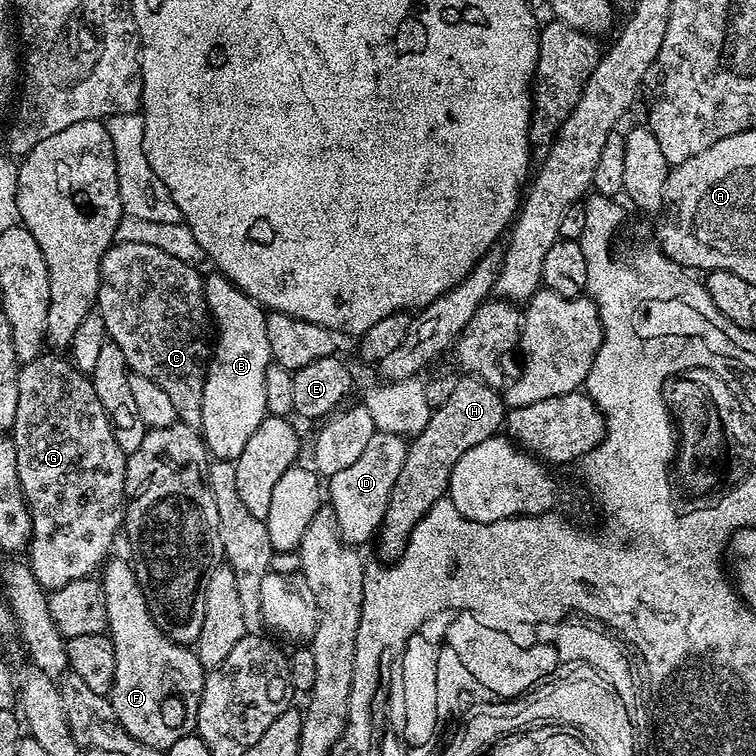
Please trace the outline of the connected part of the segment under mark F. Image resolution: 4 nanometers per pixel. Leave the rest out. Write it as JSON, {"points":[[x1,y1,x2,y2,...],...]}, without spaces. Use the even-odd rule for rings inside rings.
{"points":[[109,559,99,582,106,598,107,636,114,644,115,671,110,693,114,714,130,738,167,750,178,738,195,733,206,670,191,647,175,644,158,630,131,563]]}

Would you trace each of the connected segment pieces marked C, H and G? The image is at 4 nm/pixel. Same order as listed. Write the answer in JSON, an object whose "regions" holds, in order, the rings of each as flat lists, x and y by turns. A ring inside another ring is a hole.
{"regions":[[[142,242,113,243,100,263,100,285,94,305,102,322,106,322,108,339,114,341,118,350,126,354,129,369,150,382,158,382,174,402,179,423,199,425,202,418,202,390,208,373,210,359,210,313,204,297,205,277,194,264,182,262,158,250,158,246,146,246]],[[465,375,460,379,464,380,452,384,446,399,433,407,430,422,426,422,418,435,411,437,406,462,402,462,398,482,394,482,394,490,390,490,386,514,380,523,380,531,374,537,375,543,378,542,381,561,395,562,404,555,414,526,420,523,434,502,445,499,454,462,458,462,458,458,462,458,470,446,486,442,486,438,497,435,505,427,503,395,493,385,474,376]],[[41,354,34,357,30,362,21,364,18,374,18,406,20,411,17,412,10,429,10,438,14,442,18,454,18,478,32,519,32,542,26,549,26,560,32,569,34,578,46,590,61,588,75,580,87,580,95,577,101,571,102,565,109,559,114,534,124,527,124,509,126,507,124,487,128,484,128,476,130,480,129,457,122,450,122,446,118,446,118,442,114,438,114,428,112,423,108,421,108,415,104,412,104,407,94,390,91,379,85,373,77,370,72,365,71,359,60,354,52,355,56,356]]]}

